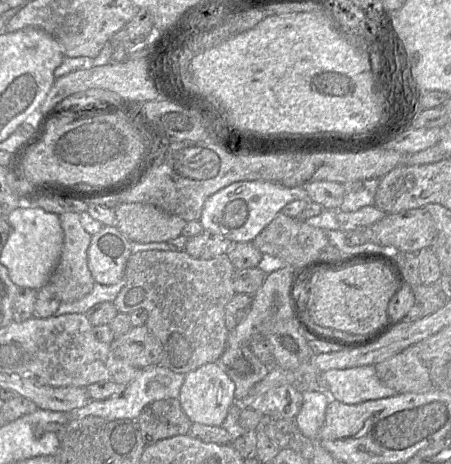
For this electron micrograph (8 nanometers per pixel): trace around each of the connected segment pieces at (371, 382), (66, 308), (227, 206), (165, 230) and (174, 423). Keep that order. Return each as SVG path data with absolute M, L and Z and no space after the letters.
M375 365L330 369L323 372L323 378L328 384L330 398L348 405L398 394L380 381Z
M125 276L120 281L112 285L103 285L95 281L92 290L88 294L73 302L61 302L61 305L54 315L60 316L71 313L84 314L88 309L100 302L113 302L125 284Z
M263 180L238 181L207 198L199 221L205 230L233 242L251 242L285 205L295 200L312 202L303 186L286 187L280 183Z
M120 203L114 208L117 229L131 242L167 242L182 235L186 221L148 203Z
M178 398L162 399L148 404L136 421L145 446L176 435L186 435L192 424Z

